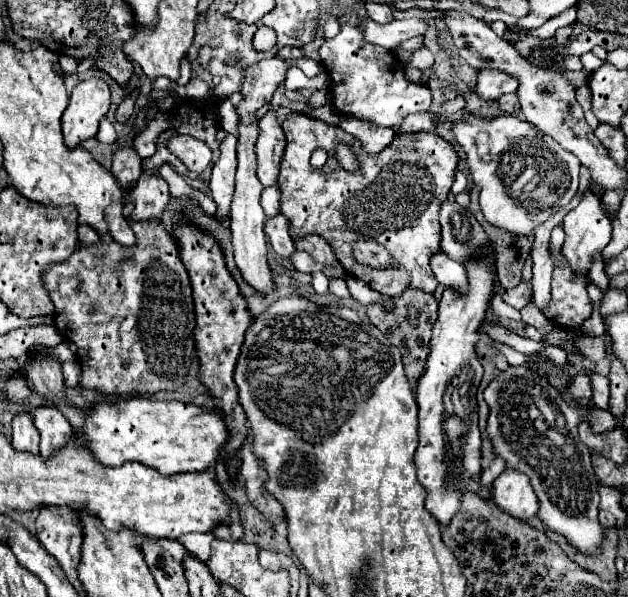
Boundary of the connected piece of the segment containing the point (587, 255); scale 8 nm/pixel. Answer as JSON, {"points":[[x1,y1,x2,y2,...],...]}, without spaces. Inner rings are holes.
{"points":[[588,187,580,199,580,205,564,215,564,231,566,231,566,241,564,241,564,257,572,265,572,271,576,275,588,273,592,265,592,255,596,251,602,251,608,241,610,241,610,231,612,231,612,221,608,219,604,205,600,201,600,193,594,193,592,187]]}

